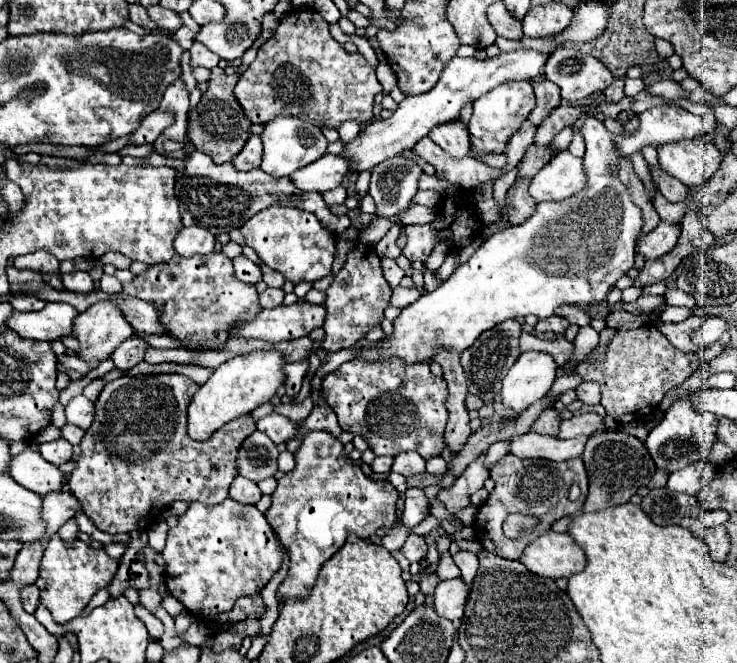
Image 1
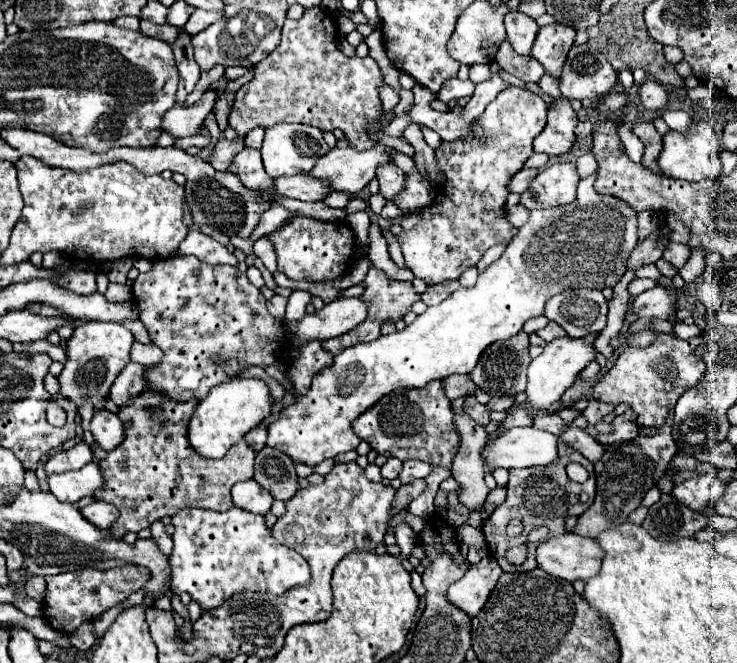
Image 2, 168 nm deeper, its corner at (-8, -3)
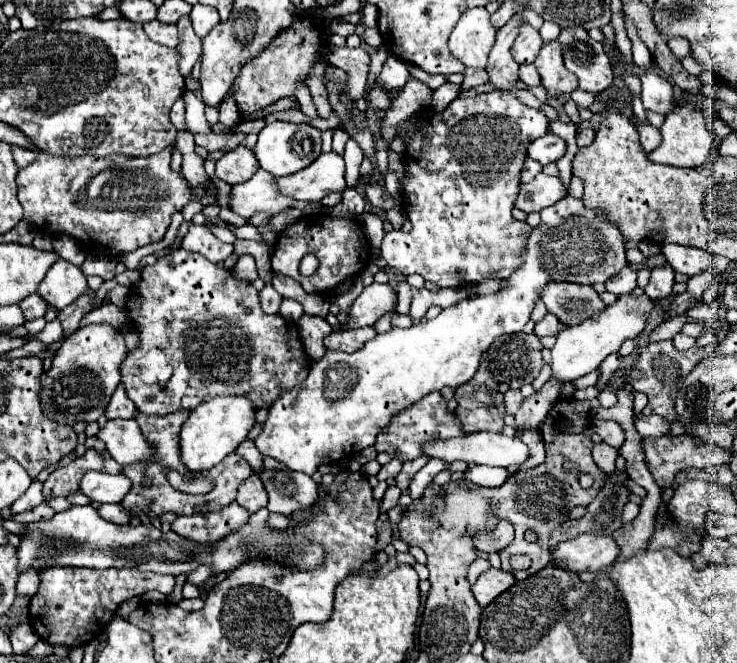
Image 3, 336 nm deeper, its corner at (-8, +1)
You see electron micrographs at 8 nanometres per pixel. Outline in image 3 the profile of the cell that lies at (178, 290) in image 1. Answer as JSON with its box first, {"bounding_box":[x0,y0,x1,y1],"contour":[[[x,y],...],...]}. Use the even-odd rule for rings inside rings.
{"bounding_box":[120,249,310,415],"contour":[[[176,249],[160,257],[154,265],[144,267],[136,301],[128,301],[126,311],[138,331],[140,343],[120,365],[120,375],[128,399],[132,399],[136,409],[144,415],[192,411],[196,405],[216,395],[248,395],[256,409],[270,407],[282,393],[300,385],[310,371],[310,361],[304,355],[297,327],[286,323],[280,315],[266,315],[260,309],[258,291],[248,281],[234,279],[228,269],[210,263],[200,253]],[[258,373],[270,379],[264,391],[252,385]]]}

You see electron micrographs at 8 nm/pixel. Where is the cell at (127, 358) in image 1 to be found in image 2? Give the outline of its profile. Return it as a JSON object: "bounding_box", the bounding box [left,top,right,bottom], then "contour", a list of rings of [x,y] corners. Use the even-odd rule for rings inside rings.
{"bounding_box":[110,363,146,407],"contour":[[[128,363],[122,373],[116,377],[116,381],[110,387],[110,399],[122,407],[130,403],[140,391],[146,387],[146,367],[140,363]]]}

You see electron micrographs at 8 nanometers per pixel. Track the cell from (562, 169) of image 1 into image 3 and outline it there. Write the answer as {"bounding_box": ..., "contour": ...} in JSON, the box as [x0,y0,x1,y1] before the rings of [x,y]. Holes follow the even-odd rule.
{"bounding_box":[516,173,566,213],"contour":[[[540,173],[530,183],[520,185],[516,207],[524,213],[540,213],[544,207],[554,205],[564,195],[566,195],[566,189],[560,177],[550,177],[546,173]]]}

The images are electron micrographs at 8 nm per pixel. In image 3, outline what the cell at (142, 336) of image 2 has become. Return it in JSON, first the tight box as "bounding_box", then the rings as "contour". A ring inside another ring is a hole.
{"bounding_box":[80,303,130,331],"contour":[[[104,303],[100,309],[94,309],[90,311],[82,321],[80,321],[80,327],[86,327],[90,323],[108,323],[112,327],[116,327],[118,331],[126,331],[130,327],[130,319],[128,319],[128,313],[112,303]]]}

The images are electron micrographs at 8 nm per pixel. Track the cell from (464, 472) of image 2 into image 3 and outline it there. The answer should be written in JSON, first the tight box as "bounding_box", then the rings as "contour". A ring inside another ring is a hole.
{"bounding_box":[474,521,514,553],"contour":[[[498,521],[494,531],[478,533],[478,537],[474,539],[474,545],[482,553],[500,553],[512,543],[512,539],[514,539],[514,529],[510,527],[510,523]]]}

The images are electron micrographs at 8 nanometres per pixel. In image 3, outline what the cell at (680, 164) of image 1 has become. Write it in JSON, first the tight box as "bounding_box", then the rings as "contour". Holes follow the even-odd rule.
{"bounding_box":[648,107,712,167],"contour":[[[676,107],[672,115],[666,115],[664,125],[660,127],[662,133],[662,143],[654,151],[648,153],[648,159],[652,163],[660,165],[674,165],[674,167],[700,167],[708,161],[712,155],[712,131],[704,119],[704,115],[696,109],[690,107]]]}

